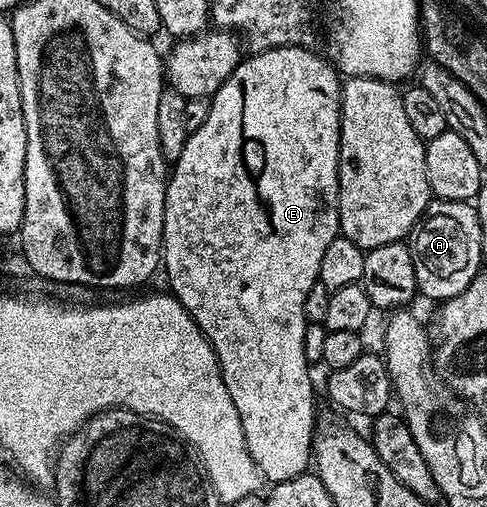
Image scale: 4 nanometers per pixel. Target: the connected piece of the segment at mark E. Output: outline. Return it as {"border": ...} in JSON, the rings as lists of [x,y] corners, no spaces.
{"border":[[[306,45],[301,47],[273,47],[267,51],[259,51],[251,54],[249,56],[251,59],[243,58],[239,62],[238,68],[228,77],[228,81],[224,81],[224,85],[220,85],[220,89],[210,99],[208,118],[204,120],[204,125],[200,125],[200,129],[196,129],[187,134],[184,153],[180,153],[180,157],[173,160],[172,170],[169,172],[166,181],[161,266],[164,268],[164,271],[166,267],[166,279],[170,282],[170,287],[168,287],[169,294],[178,299],[180,305],[184,305],[184,309],[192,317],[192,321],[196,321],[196,325],[206,334],[206,339],[212,345],[212,349],[216,353],[218,364],[222,370],[224,385],[228,389],[228,397],[232,397],[232,405],[236,405],[236,413],[240,413],[240,425],[244,429],[244,441],[248,445],[248,453],[252,453],[252,461],[256,461],[256,469],[261,473],[263,480],[270,485],[283,483],[284,481],[292,481],[292,477],[307,474],[308,468],[312,463],[311,447],[313,445],[316,410],[314,411],[314,383],[310,380],[309,373],[306,372],[308,370],[308,364],[304,357],[304,329],[307,324],[305,301],[307,300],[308,291],[318,281],[320,261],[324,258],[324,249],[328,249],[328,245],[332,245],[332,241],[339,238],[340,235],[338,225],[338,146],[340,145],[340,113],[342,112],[343,80],[340,78],[339,72],[336,70],[334,64],[330,62],[329,58],[323,57],[321,54],[318,56],[316,52],[310,50],[314,49]]]}

